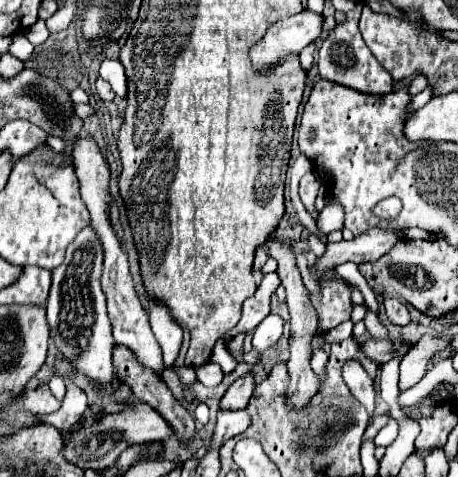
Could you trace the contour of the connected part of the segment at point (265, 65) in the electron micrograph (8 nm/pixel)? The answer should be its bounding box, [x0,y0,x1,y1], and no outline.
[250,10,324,72]

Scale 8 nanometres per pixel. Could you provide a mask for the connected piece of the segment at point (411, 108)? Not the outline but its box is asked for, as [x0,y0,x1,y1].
[406,88,432,114]

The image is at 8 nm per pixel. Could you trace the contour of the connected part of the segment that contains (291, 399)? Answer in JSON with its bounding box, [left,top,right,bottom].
[268,234,318,410]

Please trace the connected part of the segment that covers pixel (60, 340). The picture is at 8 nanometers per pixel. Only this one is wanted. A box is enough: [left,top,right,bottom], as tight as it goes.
[46,226,116,392]

